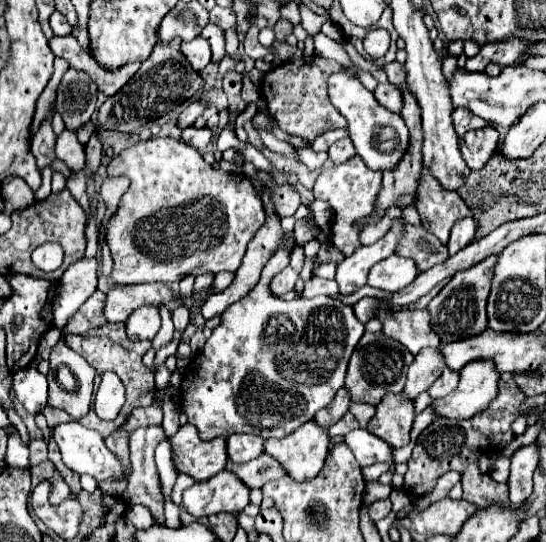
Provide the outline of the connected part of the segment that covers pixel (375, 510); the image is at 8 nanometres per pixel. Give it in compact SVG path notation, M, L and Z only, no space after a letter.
M379 499L379 501L371 503L371 507L369 507L369 517L375 523L381 521L381 519L385 519L389 513L391 513L391 501L389 499Z

